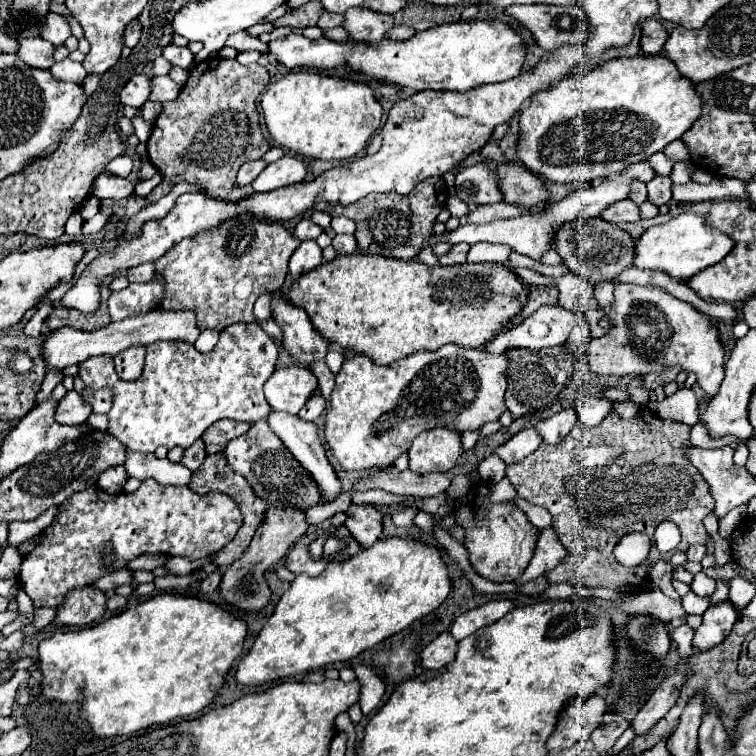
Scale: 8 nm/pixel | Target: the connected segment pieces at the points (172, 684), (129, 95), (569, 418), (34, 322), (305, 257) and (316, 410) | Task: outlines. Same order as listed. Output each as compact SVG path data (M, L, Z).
M156 594L150 600L130 604L120 614L93 627L74 632L58 632L40 642L38 670L42 674L40 692L58 702L80 702L80 710L90 730L98 738L131 735L152 724L166 724L174 718L184 718L208 706L214 694L222 688L224 676L232 662L242 654L246 638L246 622L224 612L212 602L180 596Z
M136 74L128 80L128 84L120 92L120 102L124 106L140 108L150 94L150 78L146 74Z
M570 408L560 414L554 414L548 420L538 422L536 430L540 432L544 444L558 444L570 434L570 430L576 426L576 422L578 422L578 414L574 408Z
M38 310L26 324L24 324L24 334L26 336L38 336L40 334L40 330L42 330L42 322L44 322L44 318L46 318L46 314L44 314L44 310Z
M314 240L302 242L290 256L290 276L300 278L304 272L310 272L320 264L322 264L322 250L318 248L318 244Z
M320 396L320 398L310 398L304 408L298 412L298 418L300 420L308 420L308 422L314 422L326 408L326 400Z

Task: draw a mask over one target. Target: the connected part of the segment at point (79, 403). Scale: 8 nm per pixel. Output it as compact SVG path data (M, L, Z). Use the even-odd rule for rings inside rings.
M70 390L56 408L56 422L60 424L68 424L68 426L76 426L88 420L88 416L92 414L90 404L74 390Z

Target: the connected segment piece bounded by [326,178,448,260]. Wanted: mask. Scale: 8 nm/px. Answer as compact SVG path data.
M428 178L420 182L420 186L416 186L416 190L412 190L406 196L400 196L396 192L370 194L348 206L330 206L326 212L330 216L346 216L356 222L354 238L366 254L410 260L422 250L424 238L432 234L432 224L440 214L440 210L446 206L446 196L448 190L444 180Z

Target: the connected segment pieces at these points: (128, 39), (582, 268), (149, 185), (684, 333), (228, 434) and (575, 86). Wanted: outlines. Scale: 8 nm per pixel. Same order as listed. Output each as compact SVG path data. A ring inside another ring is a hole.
M132 20L124 30L124 44L128 48L134 48L138 44L138 40L140 40L140 22Z
M586 218L580 222L568 222L564 230L560 230L560 238L556 240L556 250L562 256L564 264L592 280L592 284L600 280L614 280L620 270L632 266L632 246L634 238L616 224L604 222L600 218Z
M156 172L152 178L138 182L138 184L136 184L136 188L134 188L134 192L136 192L138 196L148 196L148 194L152 192L152 188L154 188L154 186L158 186L160 182L162 182L162 174L160 174L160 172Z
M616 284L614 304L600 310L612 326L606 328L604 336L592 338L588 344L588 366L592 372L606 376L646 376L680 366L684 372L696 374L698 386L708 396L718 392L724 379L726 346L720 340L720 328L706 314L664 292L660 286L636 284Z
M236 420L214 422L202 434L202 440L206 444L206 454L218 454L220 450L224 450L226 442L230 442L232 438L236 438L248 430L250 430L248 422L236 422Z
M656 54L656 56L632 56L632 58L614 58L614 60L608 60L604 62L602 66L594 68L592 72L586 72L586 74L574 74L574 76L566 76L564 80L560 80L554 88L550 90L542 90L542 92L536 92L532 96L532 102L530 106L526 106L522 112L520 112L520 136L518 136L518 144L516 144L516 156L518 160L530 170L534 172L536 176L544 176L546 180L550 182L558 182L558 184L568 184L568 182L590 182L592 178L598 178L598 176L616 176L620 174L624 168L628 168L630 164L636 164L636 162L642 162L646 160L648 156L660 152L666 144L670 144L672 140L678 140L690 126L692 122L700 116L700 96L696 94L694 90L694 84L688 82L672 62L668 62L666 54Z

